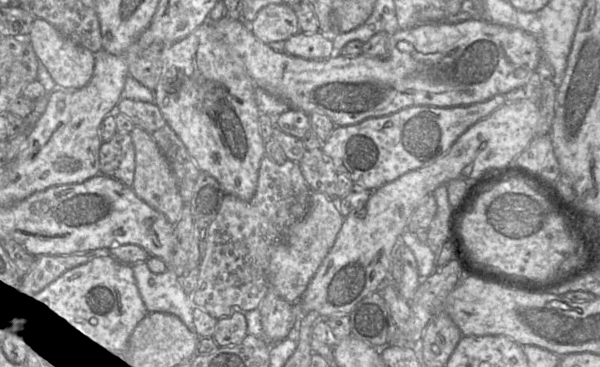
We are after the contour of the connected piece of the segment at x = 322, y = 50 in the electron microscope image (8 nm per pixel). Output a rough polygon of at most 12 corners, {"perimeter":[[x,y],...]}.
{"perimeter":[[298,32],[284,43],[285,53],[304,59],[334,55],[332,37]]}

